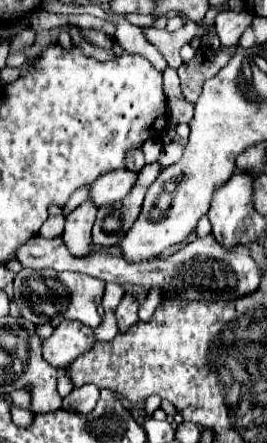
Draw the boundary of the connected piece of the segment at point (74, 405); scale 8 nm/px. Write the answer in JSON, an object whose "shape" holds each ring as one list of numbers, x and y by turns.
{"shape":[[83,385,79,389,73,389,71,395,63,399,63,409,73,411,73,413,91,413,97,399,99,399,99,387]]}

